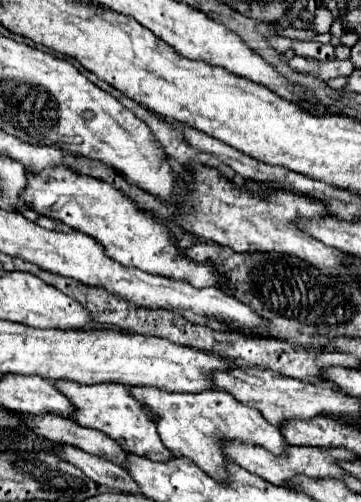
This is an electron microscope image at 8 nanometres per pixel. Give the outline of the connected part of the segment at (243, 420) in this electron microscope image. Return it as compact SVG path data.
M128 388L128 392L146 404L150 414L154 416L158 424L158 434L164 442L164 446L174 454L182 454L190 458L196 466L200 466L204 472L214 476L216 480L226 480L226 464L230 462L222 454L222 444L226 440L238 440L238 442L250 442L260 444L272 454L284 454L288 448L286 440L282 438L280 430L268 424L258 410L248 408L234 400L224 390L210 388L210 392L162 392L160 388Z

